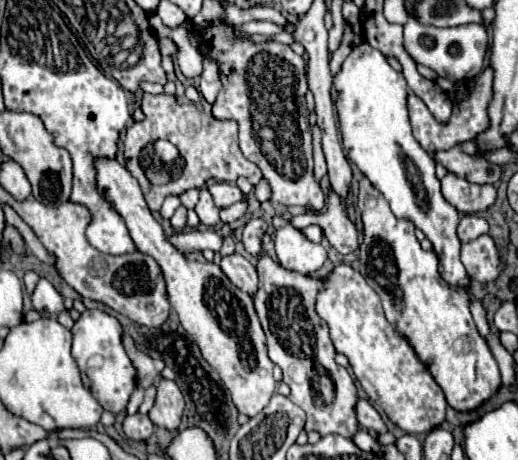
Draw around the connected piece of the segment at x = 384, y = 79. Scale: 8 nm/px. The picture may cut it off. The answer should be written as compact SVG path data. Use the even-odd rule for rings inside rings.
M366 41L352 47L350 55L342 63L342 69L334 77L334 89L338 91L336 97L336 111L338 111L338 125L344 141L344 149L348 157L356 163L356 167L370 179L370 183L386 197L386 201L392 207L392 213L398 219L408 219L414 223L416 229L424 231L424 235L430 239L434 253L438 255L438 271L440 277L454 289L470 293L470 277L460 261L460 239L456 235L456 227L460 223L460 213L442 197L440 193L440 181L434 175L434 159L420 147L420 143L414 139L406 109L406 79L402 73L396 73L386 57L370 47Z

